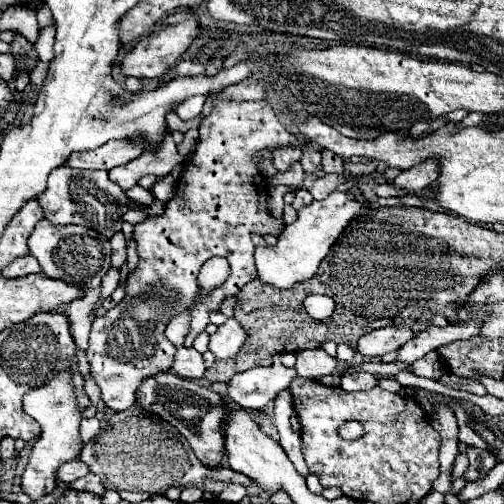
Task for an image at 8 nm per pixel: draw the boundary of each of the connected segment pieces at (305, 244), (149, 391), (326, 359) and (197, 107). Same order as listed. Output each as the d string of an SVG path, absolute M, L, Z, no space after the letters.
M333 191L321 201L313 201L311 205L303 207L299 211L299 217L295 223L285 225L281 235L277 237L277 245L269 247L257 247L255 249L255 265L257 275L265 285L277 287L277 289L291 289L299 281L309 281L317 269L321 259L327 255L329 247L335 243L335 239L341 235L345 225L361 215L365 207L357 199L347 197L343 191Z
M161 371L143 379L137 389L137 407L153 413L173 425L191 445L197 459L209 467L217 467L223 459L223 437L221 437L221 421L223 421L223 407L221 397L207 387L197 385L195 381L183 379L171 371Z
M305 349L297 353L297 375L305 381L319 379L321 375L331 375L335 373L335 359L329 357L323 349Z
M189 97L189 101L183 101L175 111L177 111L177 115L179 115L183 121L191 121L191 119L199 117L205 99L207 99L207 97Z

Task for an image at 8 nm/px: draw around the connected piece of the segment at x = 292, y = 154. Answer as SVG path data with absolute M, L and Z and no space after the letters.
M281 147L281 149L275 149L273 151L273 165L279 171L287 171L293 163L301 161L301 155L303 155L303 151L299 147Z

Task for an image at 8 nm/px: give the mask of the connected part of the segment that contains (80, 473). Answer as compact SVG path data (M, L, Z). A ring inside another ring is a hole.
M79 459L61 465L61 469L57 471L59 481L67 481L67 483L71 483L71 481L75 481L75 479L79 479L79 477L85 477L87 473L89 473L89 465L85 465L85 463L79 461Z

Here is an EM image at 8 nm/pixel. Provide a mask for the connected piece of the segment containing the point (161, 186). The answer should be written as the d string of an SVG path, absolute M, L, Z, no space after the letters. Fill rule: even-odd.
M165 175L165 177L161 177L159 181L155 181L155 183L153 183L151 193L153 193L153 197L155 197L157 201L167 203L167 201L173 197L175 187L177 187L177 179L175 179L175 177L171 177L171 175Z

